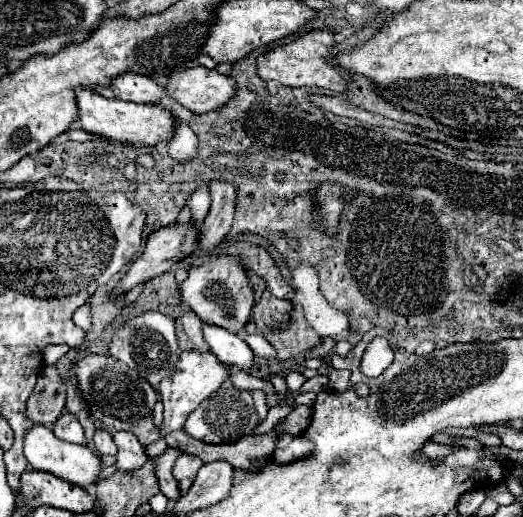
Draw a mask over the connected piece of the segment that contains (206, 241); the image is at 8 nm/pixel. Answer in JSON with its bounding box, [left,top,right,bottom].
[200,180,236,250]

